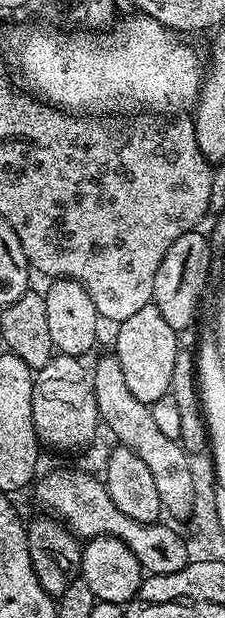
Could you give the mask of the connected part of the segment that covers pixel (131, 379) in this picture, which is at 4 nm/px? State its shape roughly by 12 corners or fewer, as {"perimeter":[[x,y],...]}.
{"perimeter":[[153,303],[124,319],[112,348],[132,395],[170,392],[179,334]]}

